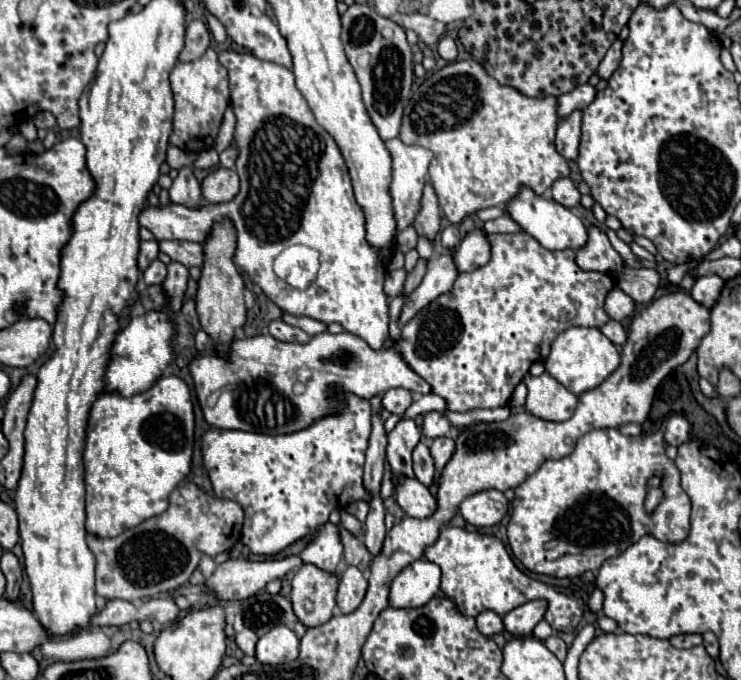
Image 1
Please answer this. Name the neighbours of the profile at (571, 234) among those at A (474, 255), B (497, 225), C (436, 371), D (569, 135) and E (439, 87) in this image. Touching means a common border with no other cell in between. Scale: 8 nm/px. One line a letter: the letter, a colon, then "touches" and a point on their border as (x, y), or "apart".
A: apart
B: touches (513, 220)
C: touches (543, 246)
D: apart
E: touches (518, 191)

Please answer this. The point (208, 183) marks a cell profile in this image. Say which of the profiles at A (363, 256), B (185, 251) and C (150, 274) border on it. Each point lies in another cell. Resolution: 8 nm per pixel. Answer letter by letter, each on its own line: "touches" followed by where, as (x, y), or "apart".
A: touches (236, 193)
B: apart
C: apart

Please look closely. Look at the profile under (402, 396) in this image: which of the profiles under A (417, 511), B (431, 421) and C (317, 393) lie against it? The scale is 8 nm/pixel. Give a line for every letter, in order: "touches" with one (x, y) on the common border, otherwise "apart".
A: apart
B: apart
C: touches (398, 387)

